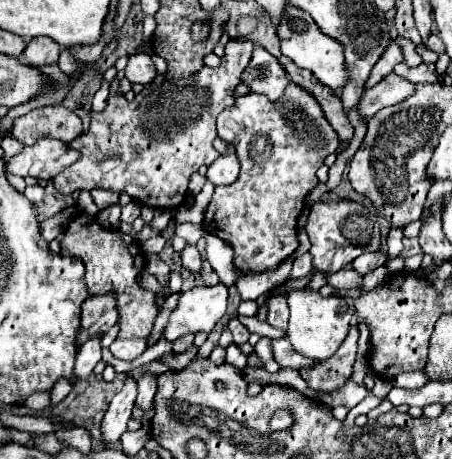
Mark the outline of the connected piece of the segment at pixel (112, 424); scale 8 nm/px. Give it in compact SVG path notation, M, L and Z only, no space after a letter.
M125 375L123 389L111 399L111 405L101 423L105 443L117 443L121 439L123 431L127 429L127 421L131 419L135 397L137 397L137 381L133 379L133 375Z

